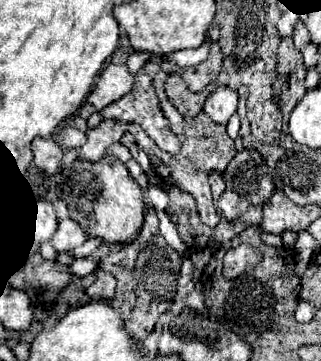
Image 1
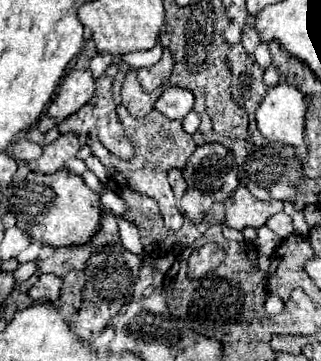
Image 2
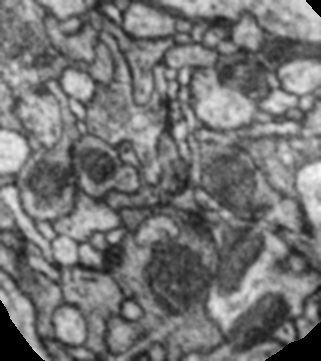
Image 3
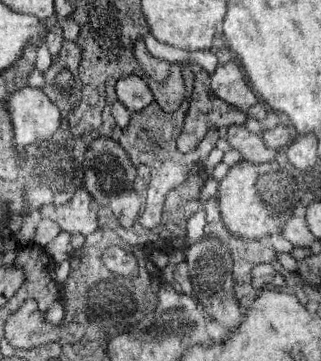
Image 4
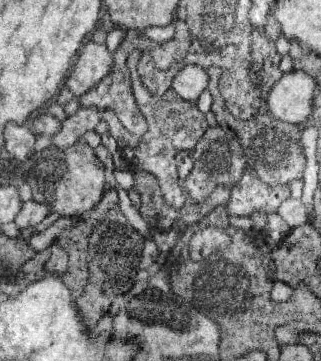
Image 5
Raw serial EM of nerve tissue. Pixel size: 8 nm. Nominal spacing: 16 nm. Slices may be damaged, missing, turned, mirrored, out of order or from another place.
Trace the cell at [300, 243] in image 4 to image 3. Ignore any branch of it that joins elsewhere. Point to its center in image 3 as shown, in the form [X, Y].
[278, 102]

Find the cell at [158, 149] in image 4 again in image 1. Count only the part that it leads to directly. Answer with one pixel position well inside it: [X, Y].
[206, 148]

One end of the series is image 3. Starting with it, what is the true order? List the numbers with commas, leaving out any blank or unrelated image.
3, 5, 1, 2, 4

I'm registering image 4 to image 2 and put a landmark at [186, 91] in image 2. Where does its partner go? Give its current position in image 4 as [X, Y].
[123, 80]

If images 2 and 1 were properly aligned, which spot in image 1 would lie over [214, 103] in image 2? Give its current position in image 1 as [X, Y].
[255, 104]

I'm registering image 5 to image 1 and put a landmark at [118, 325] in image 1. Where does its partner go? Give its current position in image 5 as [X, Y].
[70, 301]

